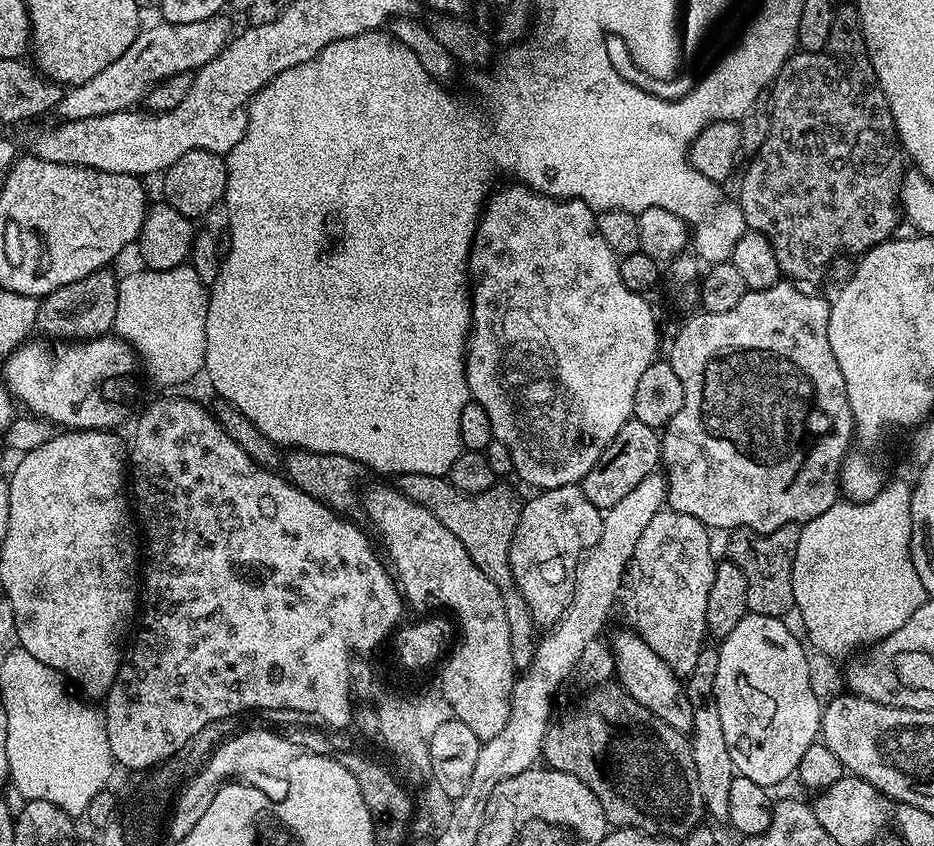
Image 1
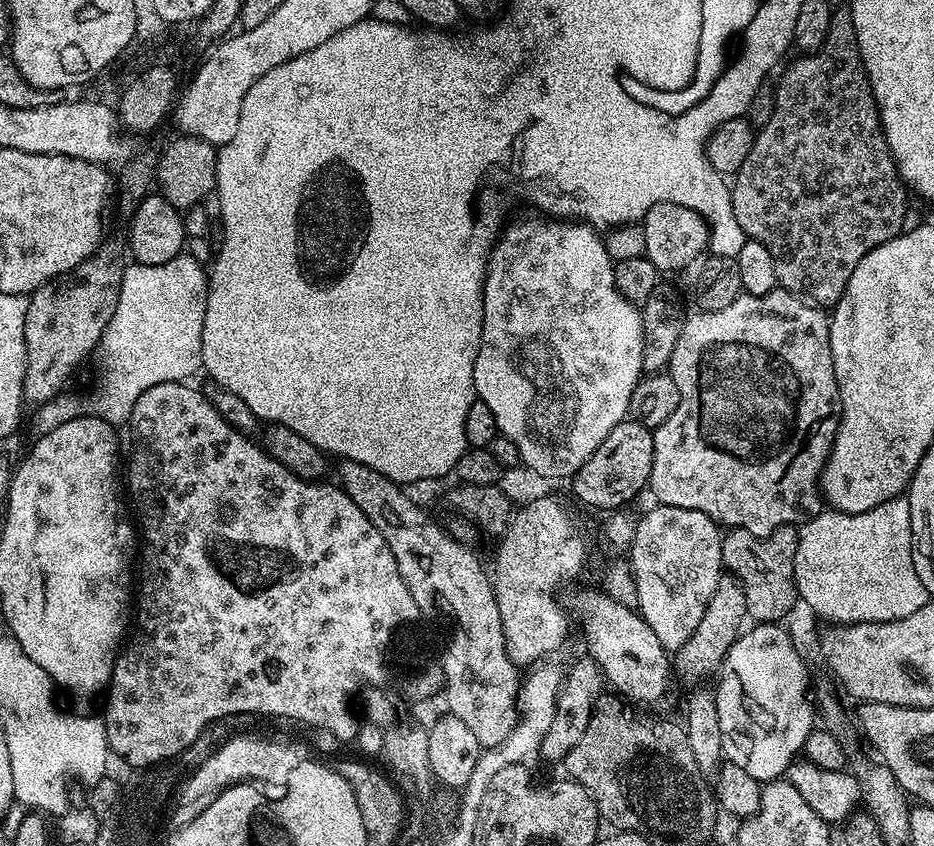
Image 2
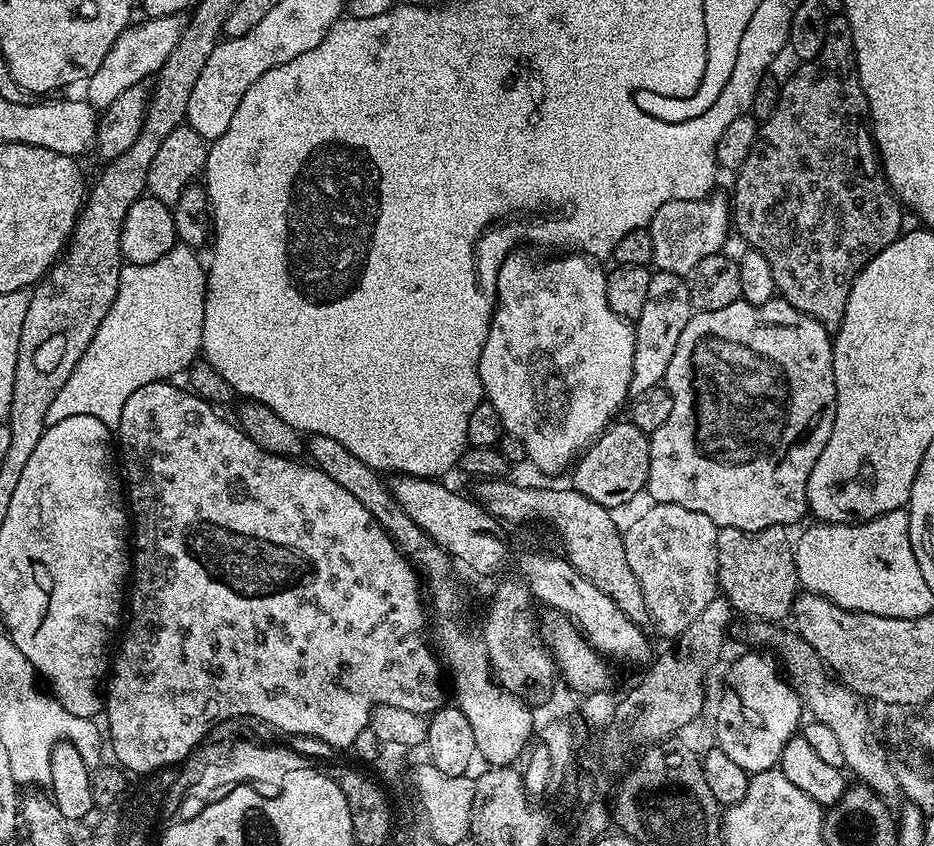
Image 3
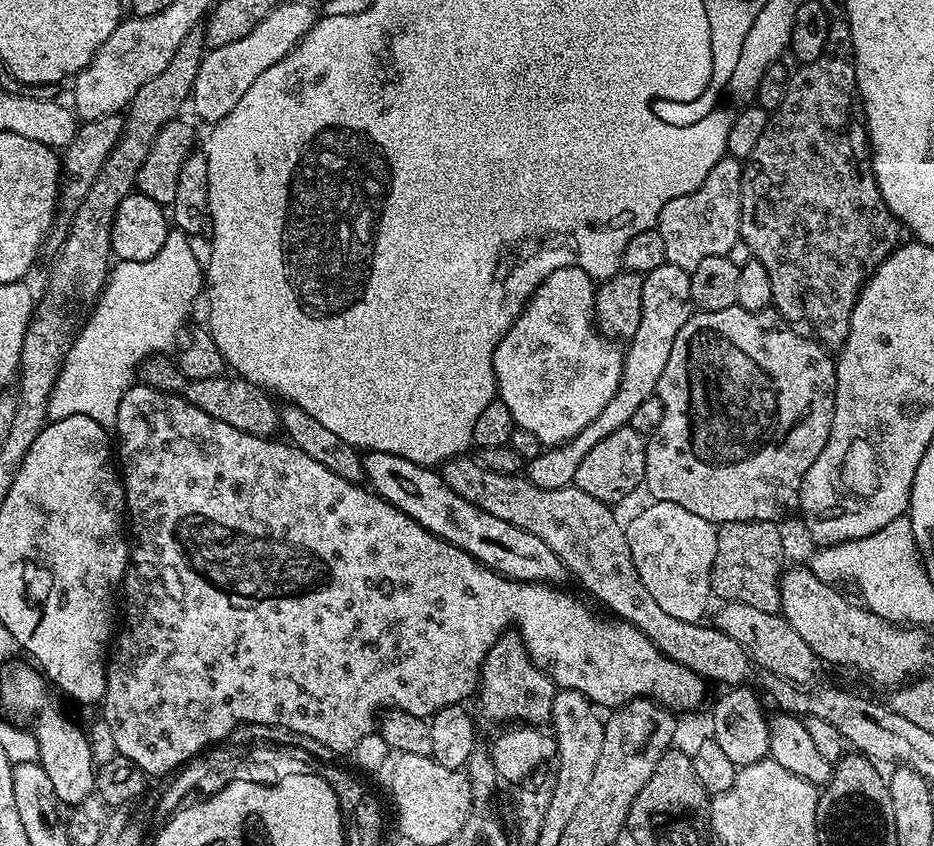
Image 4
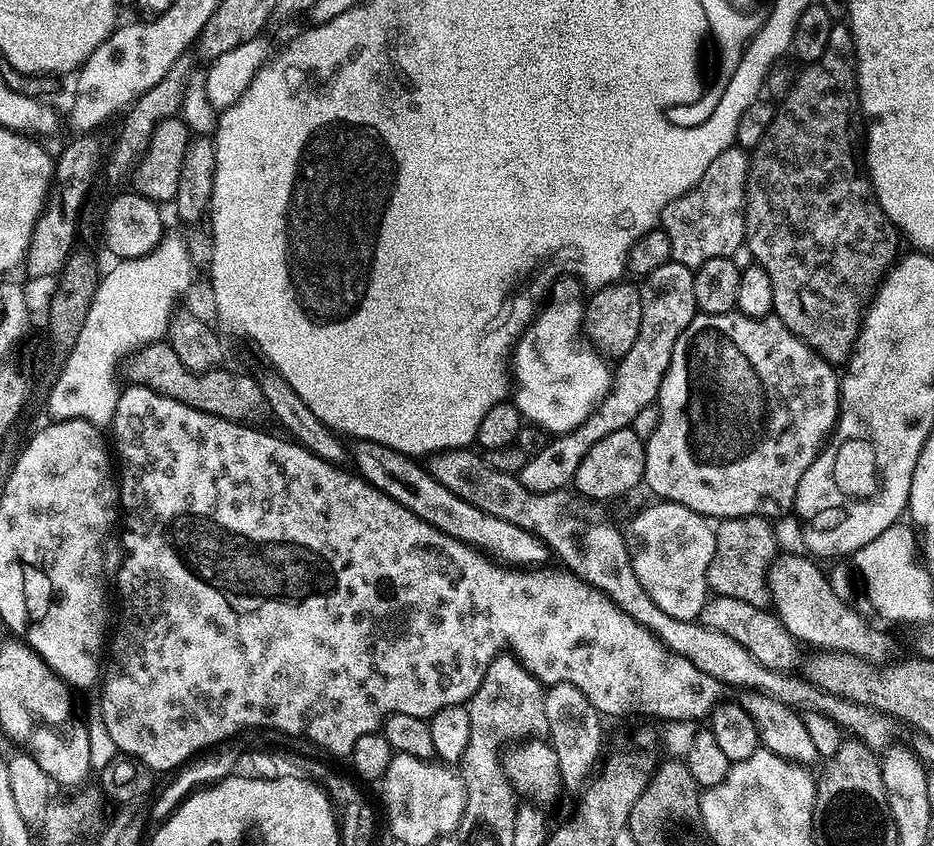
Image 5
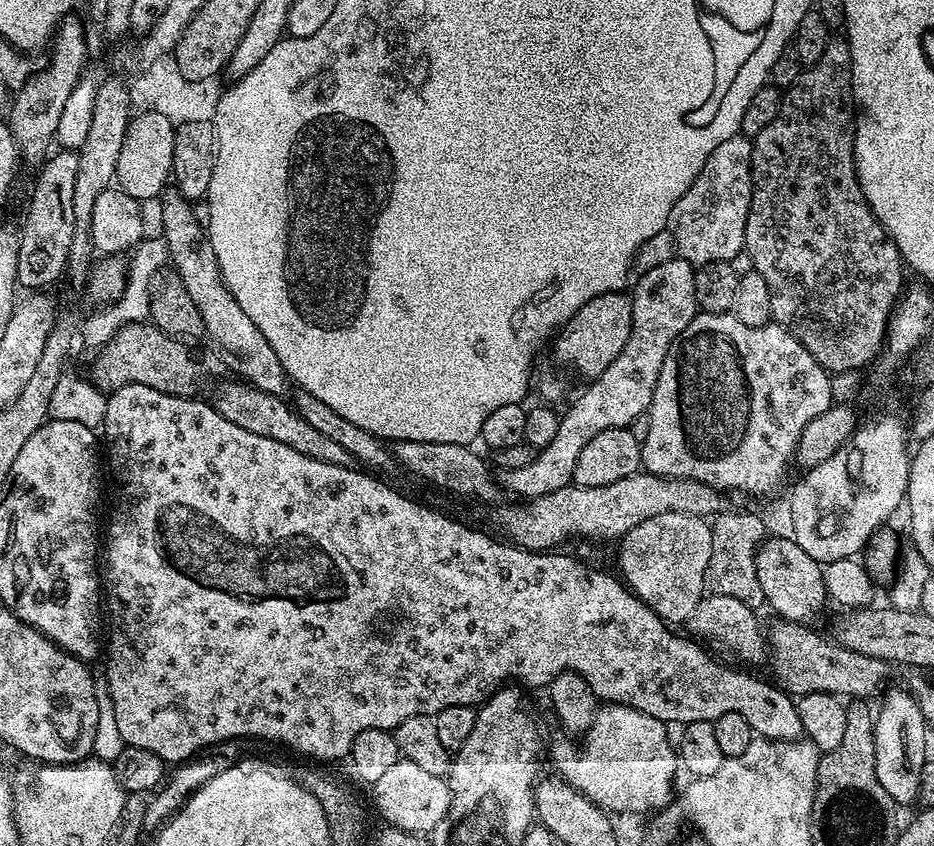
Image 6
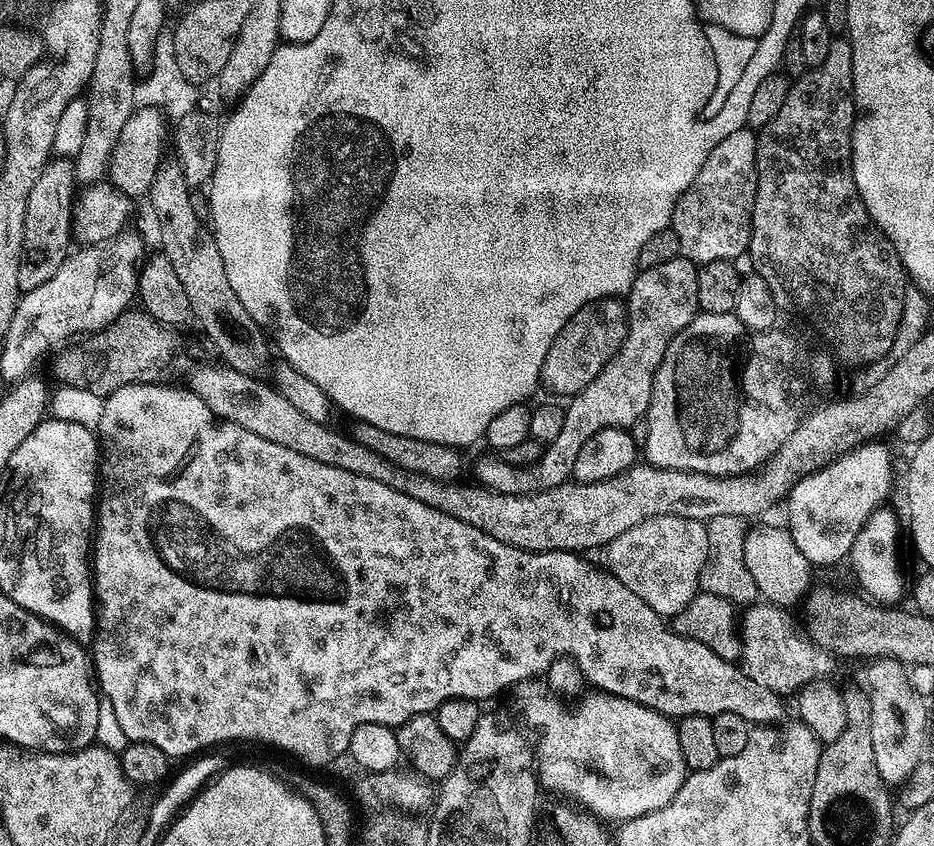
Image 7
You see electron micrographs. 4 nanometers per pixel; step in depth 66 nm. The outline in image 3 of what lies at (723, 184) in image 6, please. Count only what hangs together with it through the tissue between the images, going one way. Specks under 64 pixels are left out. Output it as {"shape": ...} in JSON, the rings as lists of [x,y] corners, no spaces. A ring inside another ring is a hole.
{"shape":[[[709,195],[702,200],[671,200],[658,206],[647,230],[650,240],[654,242],[652,264],[659,271],[687,277],[694,270],[694,266],[702,262],[702,258],[718,256],[725,251],[734,228],[732,209],[727,195],[716,195]]]}

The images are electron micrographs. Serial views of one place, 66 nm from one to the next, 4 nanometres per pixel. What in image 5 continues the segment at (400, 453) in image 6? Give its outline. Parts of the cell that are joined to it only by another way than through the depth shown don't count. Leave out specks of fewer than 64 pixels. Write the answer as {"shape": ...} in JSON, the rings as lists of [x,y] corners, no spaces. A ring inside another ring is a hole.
{"shape":[[[466,447],[447,448],[441,452],[433,452],[426,460],[430,478],[434,478],[434,482],[442,482],[442,486],[446,486],[446,490],[450,490],[453,494],[458,494],[458,498],[462,498],[462,502],[470,502],[470,506],[478,506],[478,510],[482,510],[486,514],[494,514],[494,518],[502,518],[514,526],[522,526],[522,530],[533,532],[536,537],[548,545],[554,553],[555,559],[557,556],[561,560],[557,561],[567,571],[575,574],[580,580],[585,580],[592,587],[599,588],[600,591],[607,593],[623,612],[630,614],[639,624],[650,629],[671,652],[682,654],[684,658],[694,662],[694,666],[698,666],[700,670],[710,674],[715,680],[719,680],[721,685],[734,684],[740,688],[739,690],[765,692],[768,696],[778,698],[778,702],[795,708],[801,714],[822,712],[831,717],[845,733],[853,734],[873,750],[884,750],[889,747],[892,742],[890,740],[892,738],[892,724],[894,725],[893,717],[885,716],[883,712],[878,712],[870,706],[862,706],[858,702],[839,700],[834,694],[830,694],[821,688],[815,688],[808,680],[804,679],[803,675],[791,676],[793,674],[791,671],[775,672],[766,666],[762,666],[762,662],[758,662],[758,658],[754,658],[754,654],[750,654],[750,650],[746,650],[746,646],[738,646],[738,642],[734,642],[734,638],[730,638],[724,632],[710,630],[706,625],[696,620],[670,618],[670,614],[666,614],[666,610],[658,610],[658,606],[654,606],[650,594],[646,594],[646,590],[642,590],[642,582],[638,582],[638,574],[634,574],[634,566],[630,562],[630,554],[628,553],[628,542],[621,529],[619,532],[614,525],[607,524],[604,520],[587,520],[586,517],[571,512],[568,509],[567,495],[569,493],[567,491],[535,492],[534,490],[526,490],[526,486],[522,486],[519,476],[502,474],[502,470],[494,470],[494,466],[487,464],[479,451],[476,451],[477,453],[472,451],[471,447]]]}

